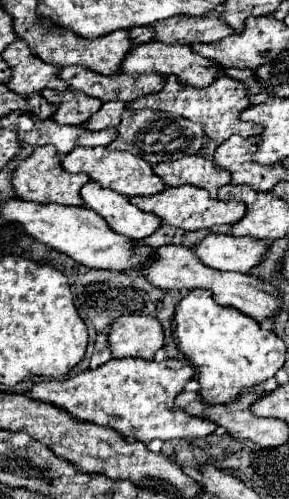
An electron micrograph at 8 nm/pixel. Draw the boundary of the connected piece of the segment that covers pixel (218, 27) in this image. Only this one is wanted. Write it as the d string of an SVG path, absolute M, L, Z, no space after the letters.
M195 17L195 43L215 43L235 33L219 17Z

